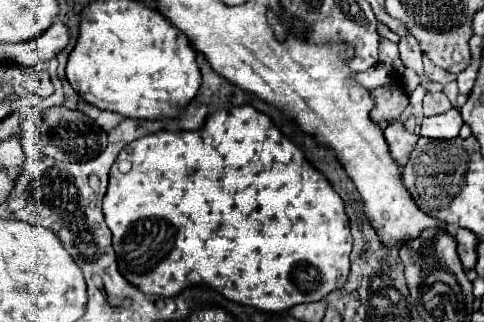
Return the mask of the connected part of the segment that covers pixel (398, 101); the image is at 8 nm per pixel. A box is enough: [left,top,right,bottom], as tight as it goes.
[370,75,408,123]

